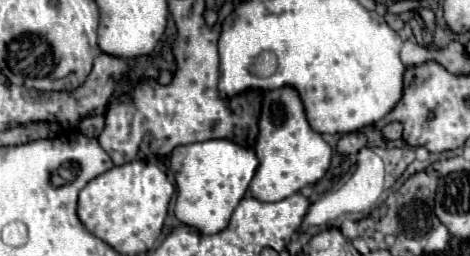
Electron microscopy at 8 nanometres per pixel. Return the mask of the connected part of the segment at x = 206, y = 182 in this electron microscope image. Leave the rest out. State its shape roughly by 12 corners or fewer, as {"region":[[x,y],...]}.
{"region":[[230,140],[174,148],[176,218],[228,226],[258,168]]}

